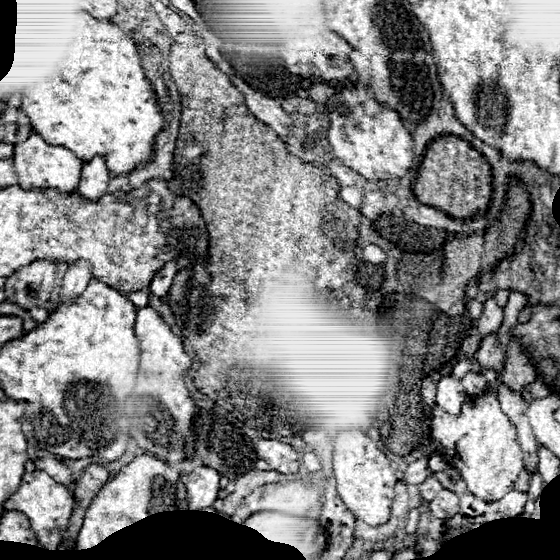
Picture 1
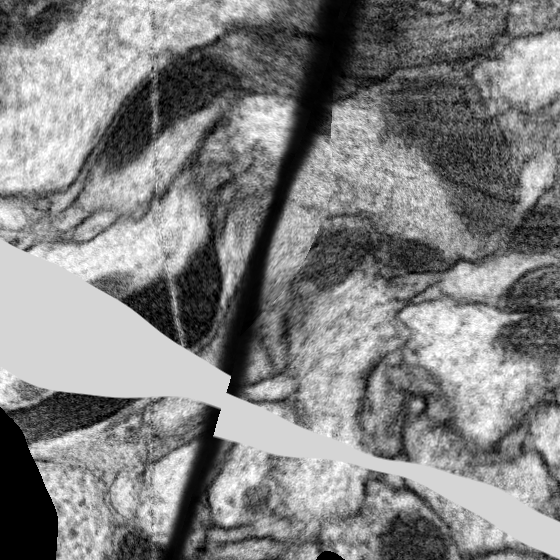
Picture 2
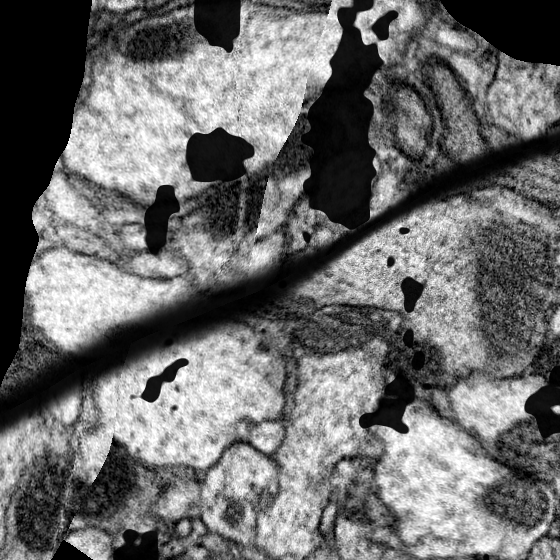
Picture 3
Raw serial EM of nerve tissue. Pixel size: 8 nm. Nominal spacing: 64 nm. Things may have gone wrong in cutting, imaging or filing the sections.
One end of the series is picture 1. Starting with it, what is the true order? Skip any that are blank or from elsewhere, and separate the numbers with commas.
1, 2, 3

